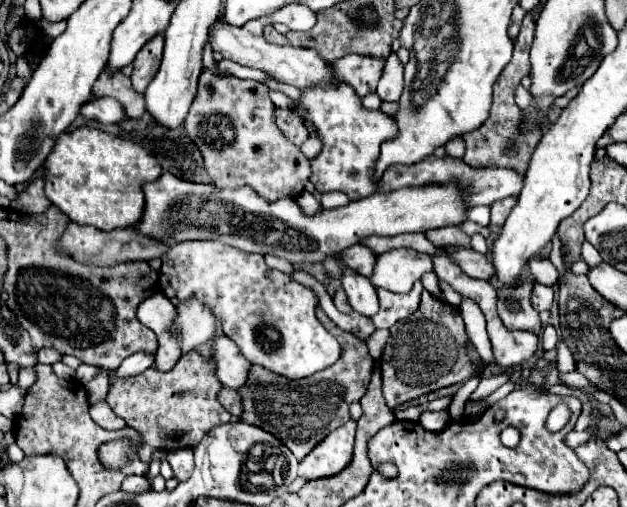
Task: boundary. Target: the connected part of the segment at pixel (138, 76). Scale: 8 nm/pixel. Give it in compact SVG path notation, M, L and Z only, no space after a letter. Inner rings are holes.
M164 32L154 36L154 40L150 40L150 44L146 44L146 48L142 48L138 52L138 56L134 58L132 86L138 92L144 92L146 86L150 84L150 80L156 76L156 72L160 68L160 60L162 60L162 48L164 48Z

